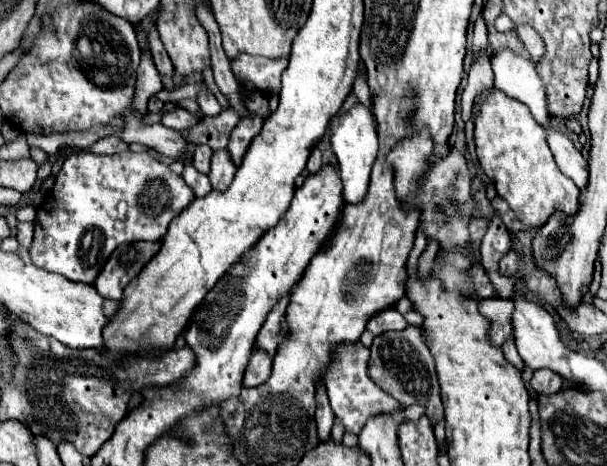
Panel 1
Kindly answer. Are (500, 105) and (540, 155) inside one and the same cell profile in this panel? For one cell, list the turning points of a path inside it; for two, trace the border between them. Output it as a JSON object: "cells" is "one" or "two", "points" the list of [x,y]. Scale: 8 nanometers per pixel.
{"cells":"one","points":[[529,135]]}

